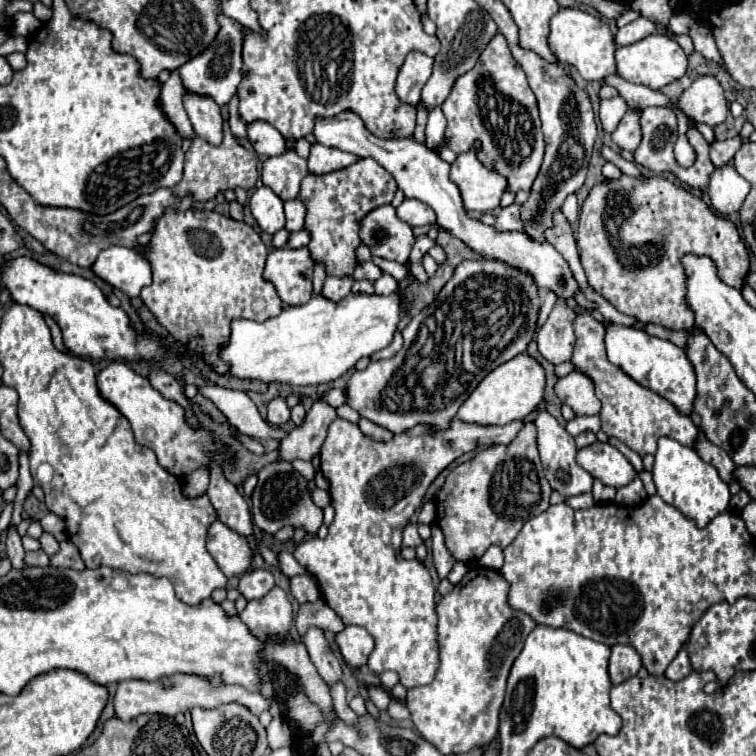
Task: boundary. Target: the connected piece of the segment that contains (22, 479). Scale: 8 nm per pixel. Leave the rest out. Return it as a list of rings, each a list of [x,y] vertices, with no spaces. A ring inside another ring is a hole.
[[[20,452],[20,476],[18,476],[16,488],[18,488],[18,494],[16,494],[16,500],[14,500],[12,524],[18,524],[22,520],[22,516],[20,516],[22,504],[26,500],[26,494],[32,490],[32,476],[30,476],[30,470],[28,470],[28,454],[26,452]]]

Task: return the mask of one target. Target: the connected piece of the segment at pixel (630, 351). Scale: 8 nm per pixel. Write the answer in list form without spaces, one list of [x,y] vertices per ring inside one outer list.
[[[608,324],[606,326],[606,350],[608,350],[610,362],[626,370],[626,374],[630,374],[630,378],[634,378],[640,386],[646,386],[648,390],[666,398],[684,416],[690,416],[694,412],[696,374],[694,374],[692,362],[688,360],[682,348],[674,346],[668,340],[648,336],[646,332],[634,330],[630,326]]]

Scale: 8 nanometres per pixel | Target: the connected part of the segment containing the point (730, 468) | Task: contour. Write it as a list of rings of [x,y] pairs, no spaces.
[[[700,434],[698,442],[696,442],[696,452],[698,452],[698,456],[700,456],[704,462],[712,464],[712,466],[718,470],[718,474],[720,474],[720,478],[722,478],[724,482],[730,484],[730,482],[734,480],[734,470],[736,470],[736,466],[734,466],[734,462],[732,462],[732,458],[730,458],[722,448],[714,446],[704,434]]]

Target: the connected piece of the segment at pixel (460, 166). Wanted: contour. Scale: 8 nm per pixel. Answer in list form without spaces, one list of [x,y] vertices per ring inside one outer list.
[[[476,150],[458,154],[452,164],[450,180],[458,186],[466,212],[488,212],[498,208],[506,188],[506,178],[486,170],[476,158]]]

